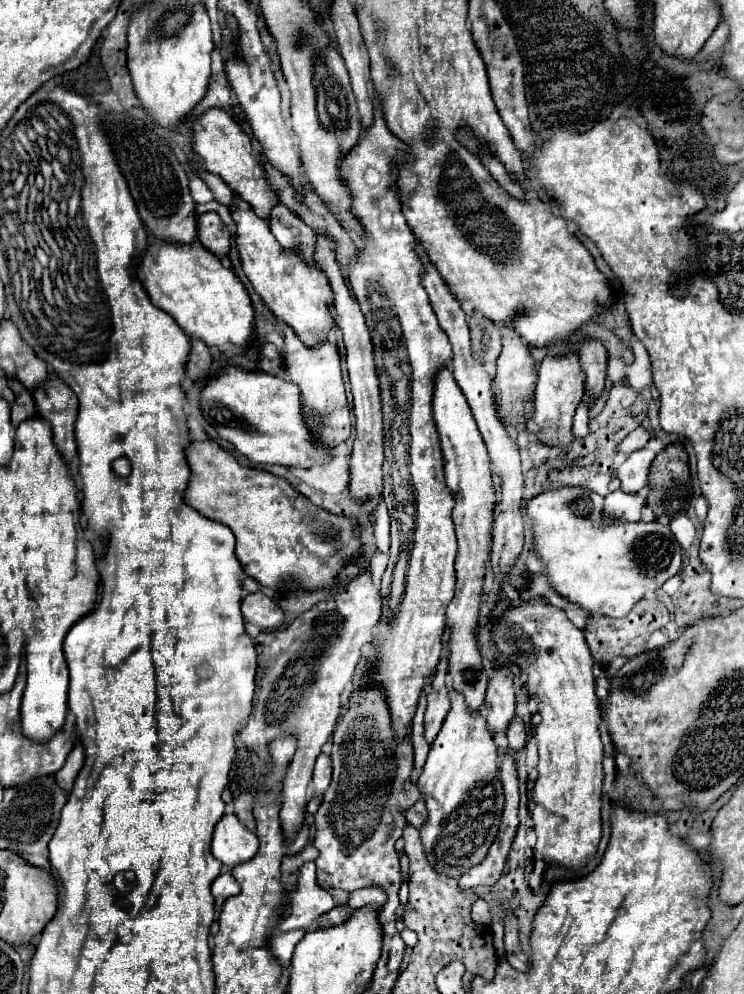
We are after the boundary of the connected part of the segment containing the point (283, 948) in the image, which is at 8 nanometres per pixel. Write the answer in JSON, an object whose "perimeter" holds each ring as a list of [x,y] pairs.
{"perimeter":[[[295,929],[295,931],[277,933],[277,935],[271,935],[271,937],[269,937],[269,941],[267,941],[269,951],[279,959],[279,963],[281,963],[283,969],[289,969],[289,967],[291,967],[293,949],[295,949],[295,945],[299,943],[299,939],[301,939],[305,933],[307,933],[305,929]]]}

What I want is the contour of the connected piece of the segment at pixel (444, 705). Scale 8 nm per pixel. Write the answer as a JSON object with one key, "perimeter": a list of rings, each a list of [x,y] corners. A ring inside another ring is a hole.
{"perimeter":[[[441,657],[439,667],[435,669],[435,679],[431,683],[431,691],[427,695],[427,711],[425,711],[425,733],[423,737],[427,743],[433,743],[441,723],[449,711],[449,697],[447,697],[447,687],[445,687],[445,673],[447,673],[447,659]]]}

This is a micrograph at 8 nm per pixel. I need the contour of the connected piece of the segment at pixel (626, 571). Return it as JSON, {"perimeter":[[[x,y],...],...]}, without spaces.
{"perimeter":[[[561,487],[561,489],[551,489],[551,491],[545,491],[533,499],[527,501],[527,507],[525,507],[525,515],[529,517],[531,525],[533,525],[533,551],[539,555],[539,561],[543,563],[545,567],[545,577],[551,581],[551,585],[555,587],[555,591],[565,597],[567,601],[579,605],[581,609],[585,609],[589,615],[605,615],[605,617],[625,617],[633,605],[647,593],[647,591],[655,591],[659,589],[669,577],[673,577],[679,569],[681,569],[681,549],[675,541],[675,537],[671,535],[669,527],[667,525],[661,525],[657,521],[651,521],[651,523],[643,523],[643,521],[637,521],[637,523],[611,523],[607,525],[603,519],[601,519],[601,511],[603,511],[603,497],[595,491],[589,491],[589,489],[581,489],[581,487]]]}

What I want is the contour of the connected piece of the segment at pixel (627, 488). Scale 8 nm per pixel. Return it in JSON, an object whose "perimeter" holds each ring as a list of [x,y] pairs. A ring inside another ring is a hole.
{"perimeter":[[[639,449],[629,455],[629,459],[615,469],[615,477],[621,481],[621,491],[637,493],[647,485],[649,465],[655,459],[655,453],[649,449]]]}

